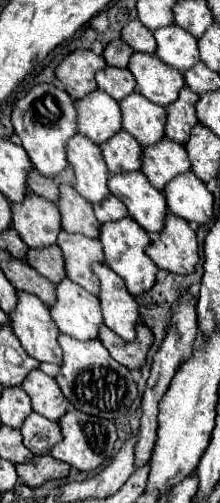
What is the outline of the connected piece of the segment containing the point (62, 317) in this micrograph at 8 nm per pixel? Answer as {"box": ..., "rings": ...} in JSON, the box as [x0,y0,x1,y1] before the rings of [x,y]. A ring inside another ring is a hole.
{"box":[49,278,103,340],"rings":[[[63,278],[59,284],[55,284],[55,304],[49,306],[49,314],[51,314],[51,320],[55,322],[55,326],[63,334],[69,334],[77,340],[97,338],[99,336],[99,326],[103,324],[101,306],[99,306],[97,296],[85,292],[81,286],[73,284],[69,278]]]}

